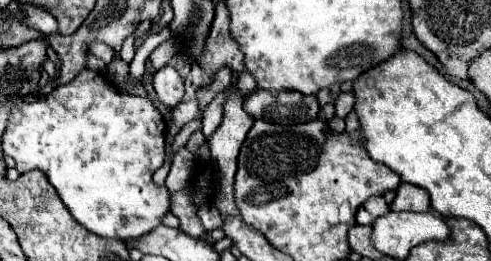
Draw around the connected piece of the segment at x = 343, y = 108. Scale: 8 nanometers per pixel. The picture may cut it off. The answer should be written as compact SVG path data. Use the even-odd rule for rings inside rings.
M352 92L340 94L340 96L334 100L334 110L336 110L336 116L338 116L338 118L346 118L348 112L352 112L352 106L354 106L354 96L352 96Z

